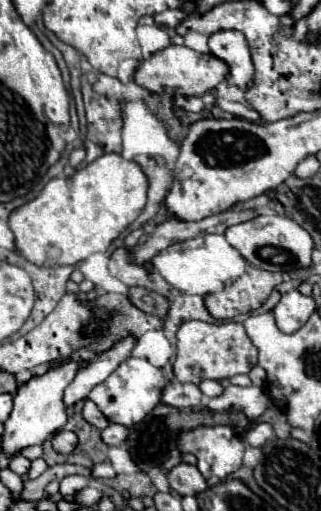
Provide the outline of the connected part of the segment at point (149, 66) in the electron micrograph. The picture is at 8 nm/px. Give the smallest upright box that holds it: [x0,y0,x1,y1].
[135,45,229,97]

